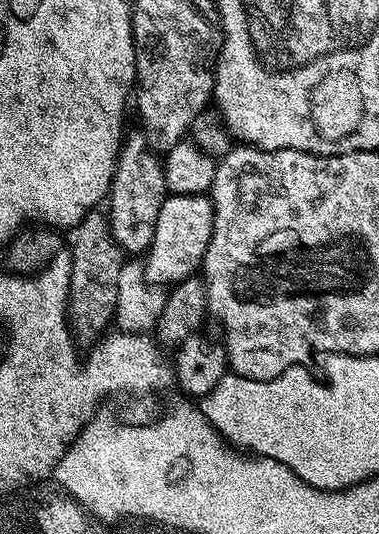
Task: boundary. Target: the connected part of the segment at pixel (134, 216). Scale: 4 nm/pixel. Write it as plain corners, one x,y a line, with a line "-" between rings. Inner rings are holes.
130,134
127,135
126,145
116,158
112,188
106,199
106,215
113,239
123,249
123,253
128,256
140,256
152,243
154,224
158,224
158,212
169,193
161,155
149,146
147,134

